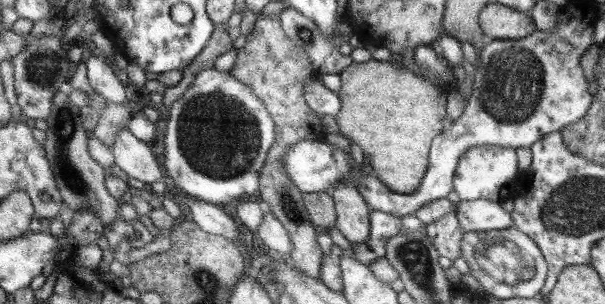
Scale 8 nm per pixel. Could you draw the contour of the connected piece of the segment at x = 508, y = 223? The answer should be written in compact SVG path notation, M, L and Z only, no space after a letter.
M478 199L475 201L463 201L458 203L456 215L460 226L464 232L472 231L490 231L490 230L509 230L513 228L512 216L510 212L506 212L502 208L501 203L493 203L492 201Z

